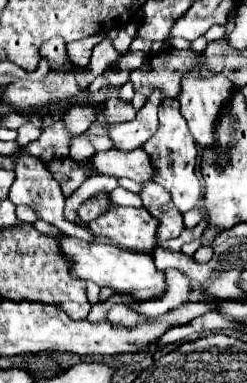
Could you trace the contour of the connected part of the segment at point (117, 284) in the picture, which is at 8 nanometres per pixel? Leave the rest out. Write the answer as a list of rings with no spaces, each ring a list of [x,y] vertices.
[[[58,235],[54,237],[54,241],[60,247],[62,257],[70,261],[70,275],[76,279],[94,281],[100,287],[110,287],[114,293],[134,295],[140,301],[152,299],[166,289],[164,275],[154,267],[154,259],[150,259],[148,253],[124,251],[120,247],[102,245],[102,243],[84,243],[70,235]]]

